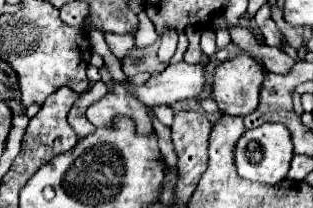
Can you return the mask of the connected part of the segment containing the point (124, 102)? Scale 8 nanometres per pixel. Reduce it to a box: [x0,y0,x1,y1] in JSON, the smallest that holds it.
[87,84,153,134]

